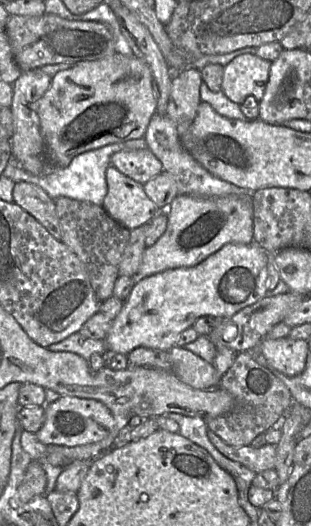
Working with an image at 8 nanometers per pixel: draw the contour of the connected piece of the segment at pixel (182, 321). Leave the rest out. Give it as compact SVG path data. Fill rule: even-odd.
M254 241L250 244L228 243L193 267L169 269L145 278L135 279L128 298L123 301L119 314L113 319L104 339L106 350L127 355L133 349L145 347L169 351L179 335L202 316L223 319L268 296L269 253Z

